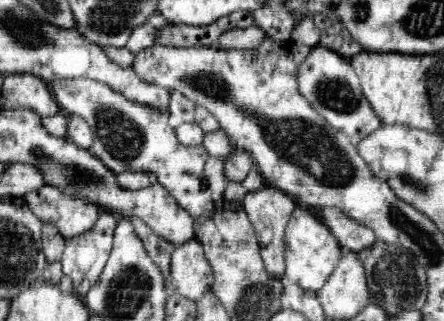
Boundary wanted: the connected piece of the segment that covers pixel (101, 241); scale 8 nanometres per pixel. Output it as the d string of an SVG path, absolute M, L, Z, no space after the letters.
M99 214L99 218L94 227L85 234L68 239L65 243L63 258L61 259L62 270L65 276L72 280L73 290L83 303L85 303L88 292L98 284L98 277L102 274L109 260L110 252L113 248L113 236L118 222L123 218L118 214Z

